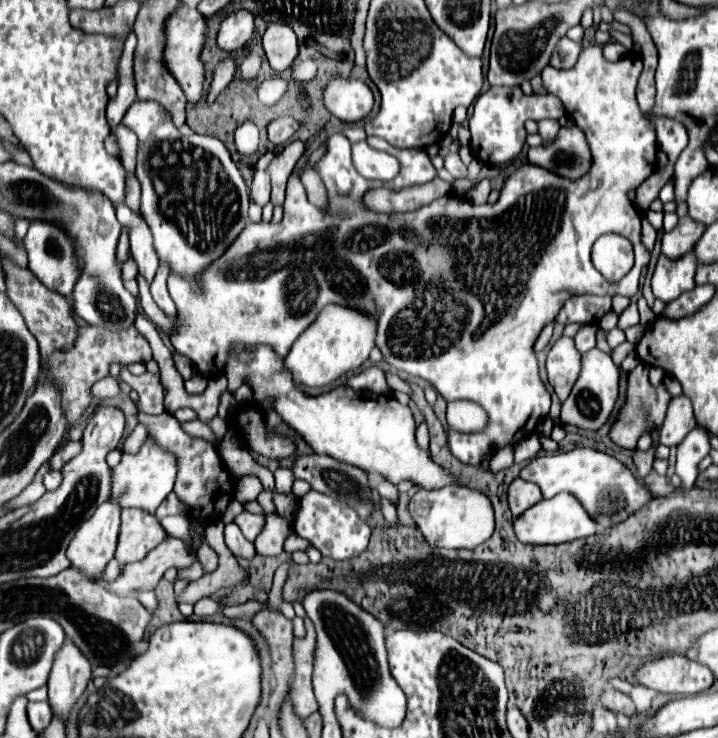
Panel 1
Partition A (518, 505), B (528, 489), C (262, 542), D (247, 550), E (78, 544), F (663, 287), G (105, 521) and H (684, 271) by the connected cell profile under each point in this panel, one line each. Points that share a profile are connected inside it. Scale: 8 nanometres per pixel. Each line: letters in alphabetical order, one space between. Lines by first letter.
A B
C
D
E G
F H

